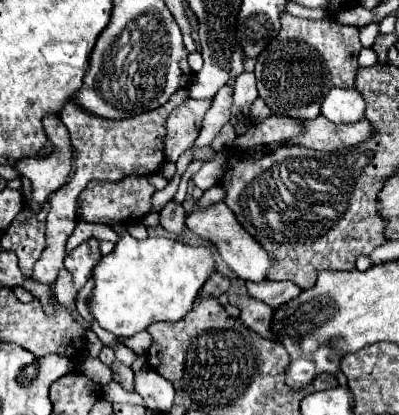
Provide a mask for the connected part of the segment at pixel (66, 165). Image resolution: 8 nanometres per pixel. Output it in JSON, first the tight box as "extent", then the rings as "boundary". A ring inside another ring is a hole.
{"extent":[16,116,72,210],"boundary":[[[46,116],[44,130],[48,134],[48,140],[54,144],[54,152],[46,158],[22,159],[22,162],[16,164],[18,172],[32,182],[34,204],[30,206],[34,210],[38,210],[40,204],[66,182],[66,176],[70,174],[70,166],[72,166],[72,160],[70,160],[72,146],[68,140],[66,126],[56,116]]]}

